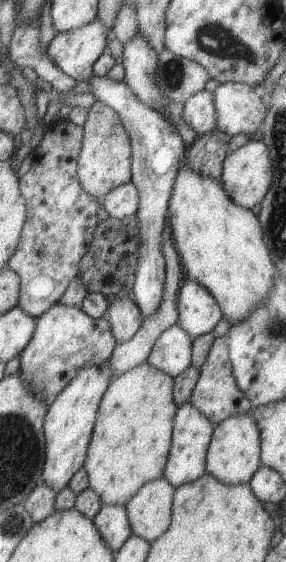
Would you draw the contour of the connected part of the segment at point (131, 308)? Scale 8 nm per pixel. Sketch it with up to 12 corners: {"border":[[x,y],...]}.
{"border":[[132,296],[107,306],[117,344],[132,340],[143,316]]}

